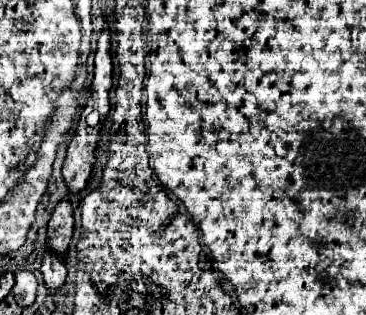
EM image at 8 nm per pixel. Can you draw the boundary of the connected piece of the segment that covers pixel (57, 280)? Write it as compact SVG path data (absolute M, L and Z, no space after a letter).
M46 252L40 270L42 270L42 278L44 278L44 284L50 294L54 294L56 290L60 290L64 286L68 272L66 272L66 264L60 262L60 258L56 258L56 254Z

